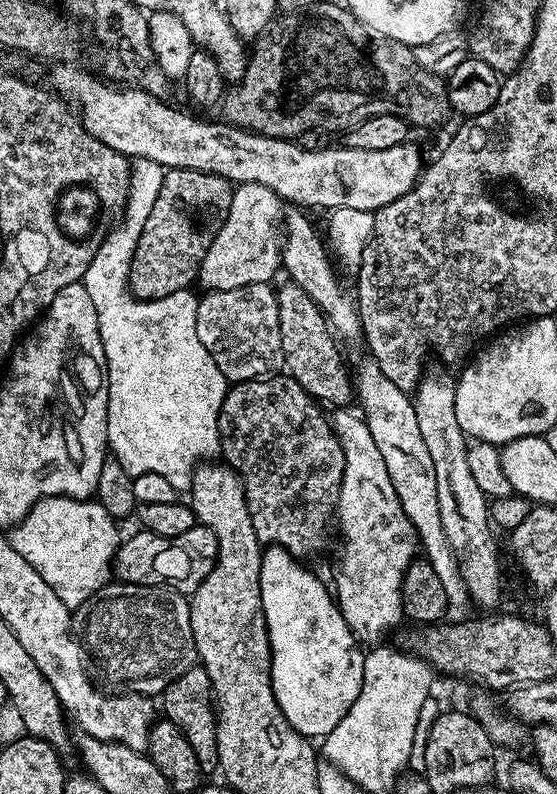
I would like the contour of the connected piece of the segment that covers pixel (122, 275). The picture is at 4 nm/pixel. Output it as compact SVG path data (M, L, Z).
M139 158L133 159L130 167L128 201L124 203L122 219L108 231L102 246L98 246L98 254L94 254L82 281L86 294L90 294L94 302L94 310L98 310L98 330L104 347L108 377L108 447L115 460L132 476L162 474L170 486L184 490L191 485L192 473L201 461L219 453L218 414L230 382L222 370L218 370L218 362L210 358L210 350L202 346L202 338L198 338L198 296L195 291L166 294L161 300L138 300L128 286L138 238L142 226L146 226L146 218L150 218L150 210L154 210L166 171L158 162Z

